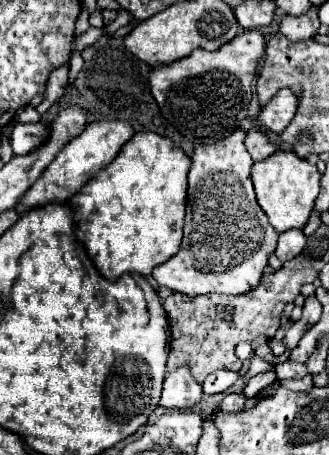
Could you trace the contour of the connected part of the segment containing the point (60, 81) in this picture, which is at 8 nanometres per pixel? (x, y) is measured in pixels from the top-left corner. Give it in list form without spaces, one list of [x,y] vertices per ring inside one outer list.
[[[66,62],[62,68],[58,68],[56,72],[52,72],[52,76],[50,76],[50,80],[48,80],[48,86],[46,86],[46,92],[44,92],[46,100],[36,108],[38,114],[48,112],[48,108],[54,104],[54,100],[58,100],[58,98],[64,94],[64,86],[66,86],[66,82],[68,82],[66,74],[68,74],[68,62]]]

